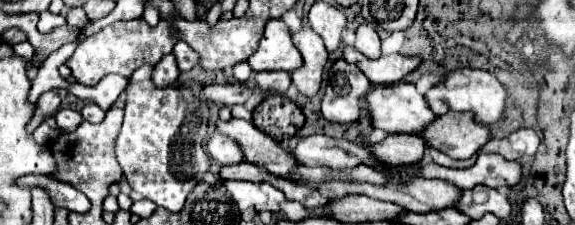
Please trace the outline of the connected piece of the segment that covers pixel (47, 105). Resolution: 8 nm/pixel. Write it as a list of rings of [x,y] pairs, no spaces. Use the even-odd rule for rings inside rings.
[[[49,90],[49,92],[43,92],[39,96],[39,102],[37,102],[37,110],[35,110],[35,116],[29,124],[29,132],[33,132],[47,116],[53,116],[57,110],[59,110],[59,104],[61,104],[61,98],[55,90]]]

